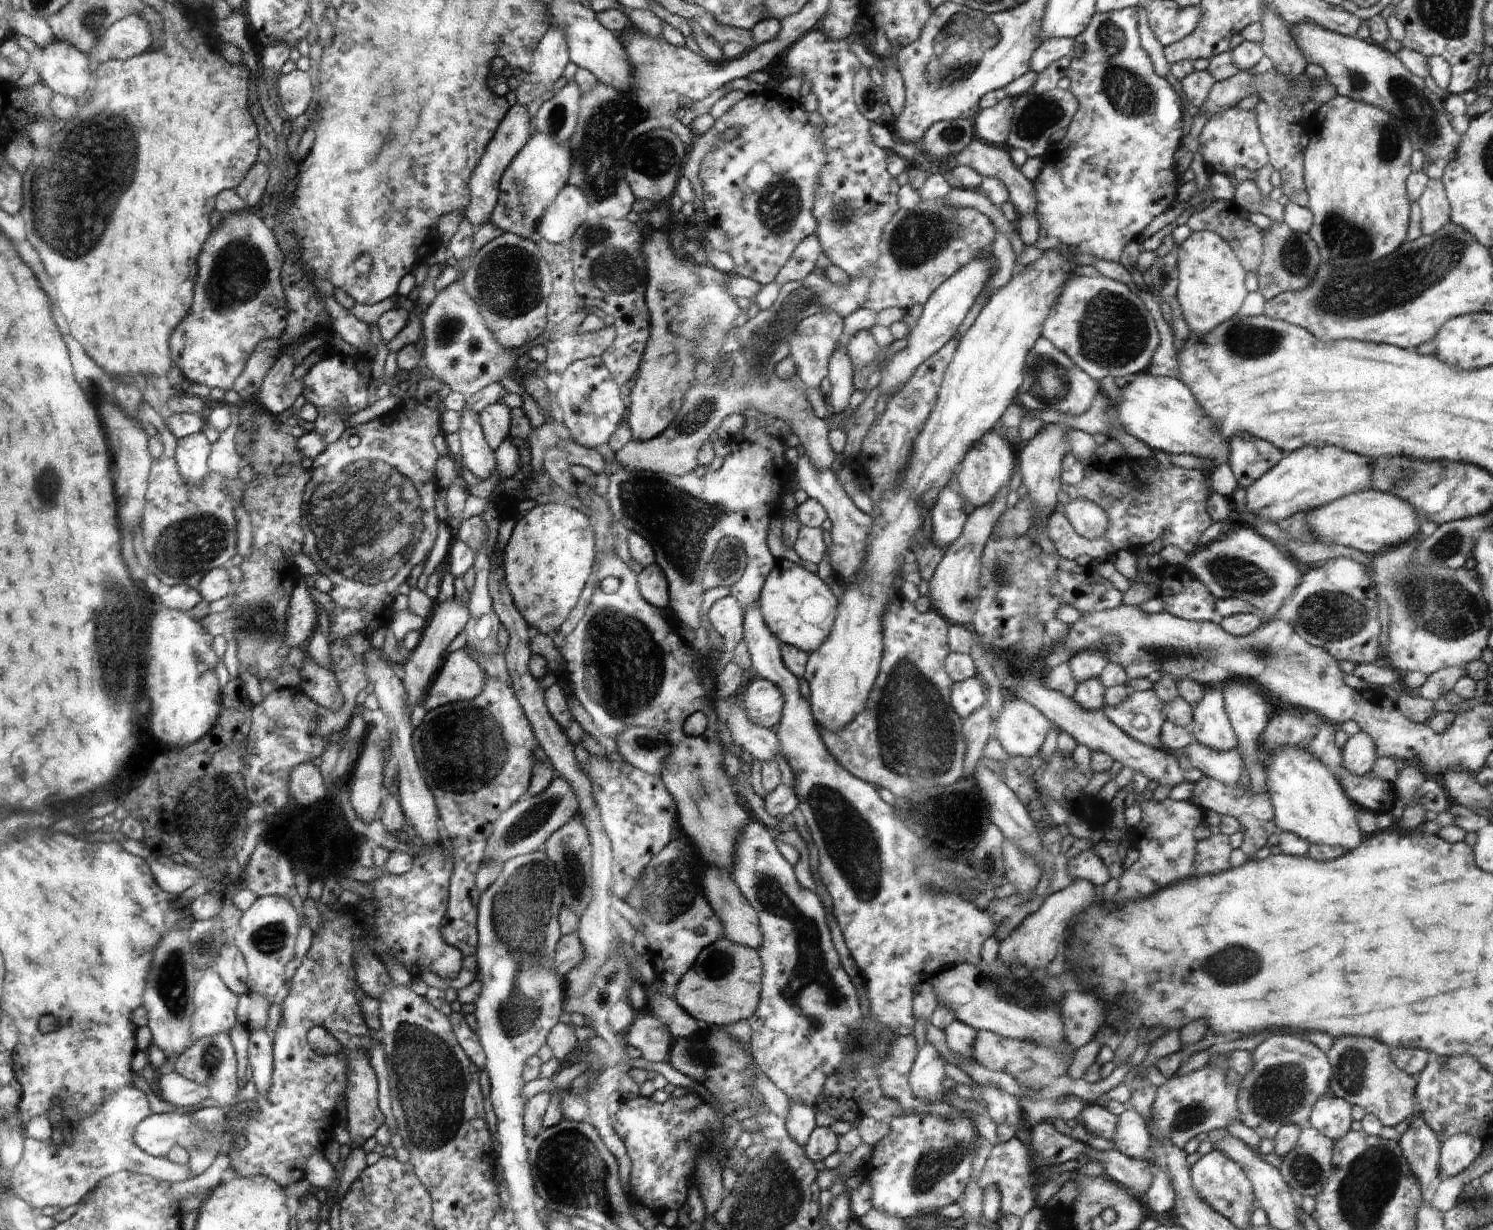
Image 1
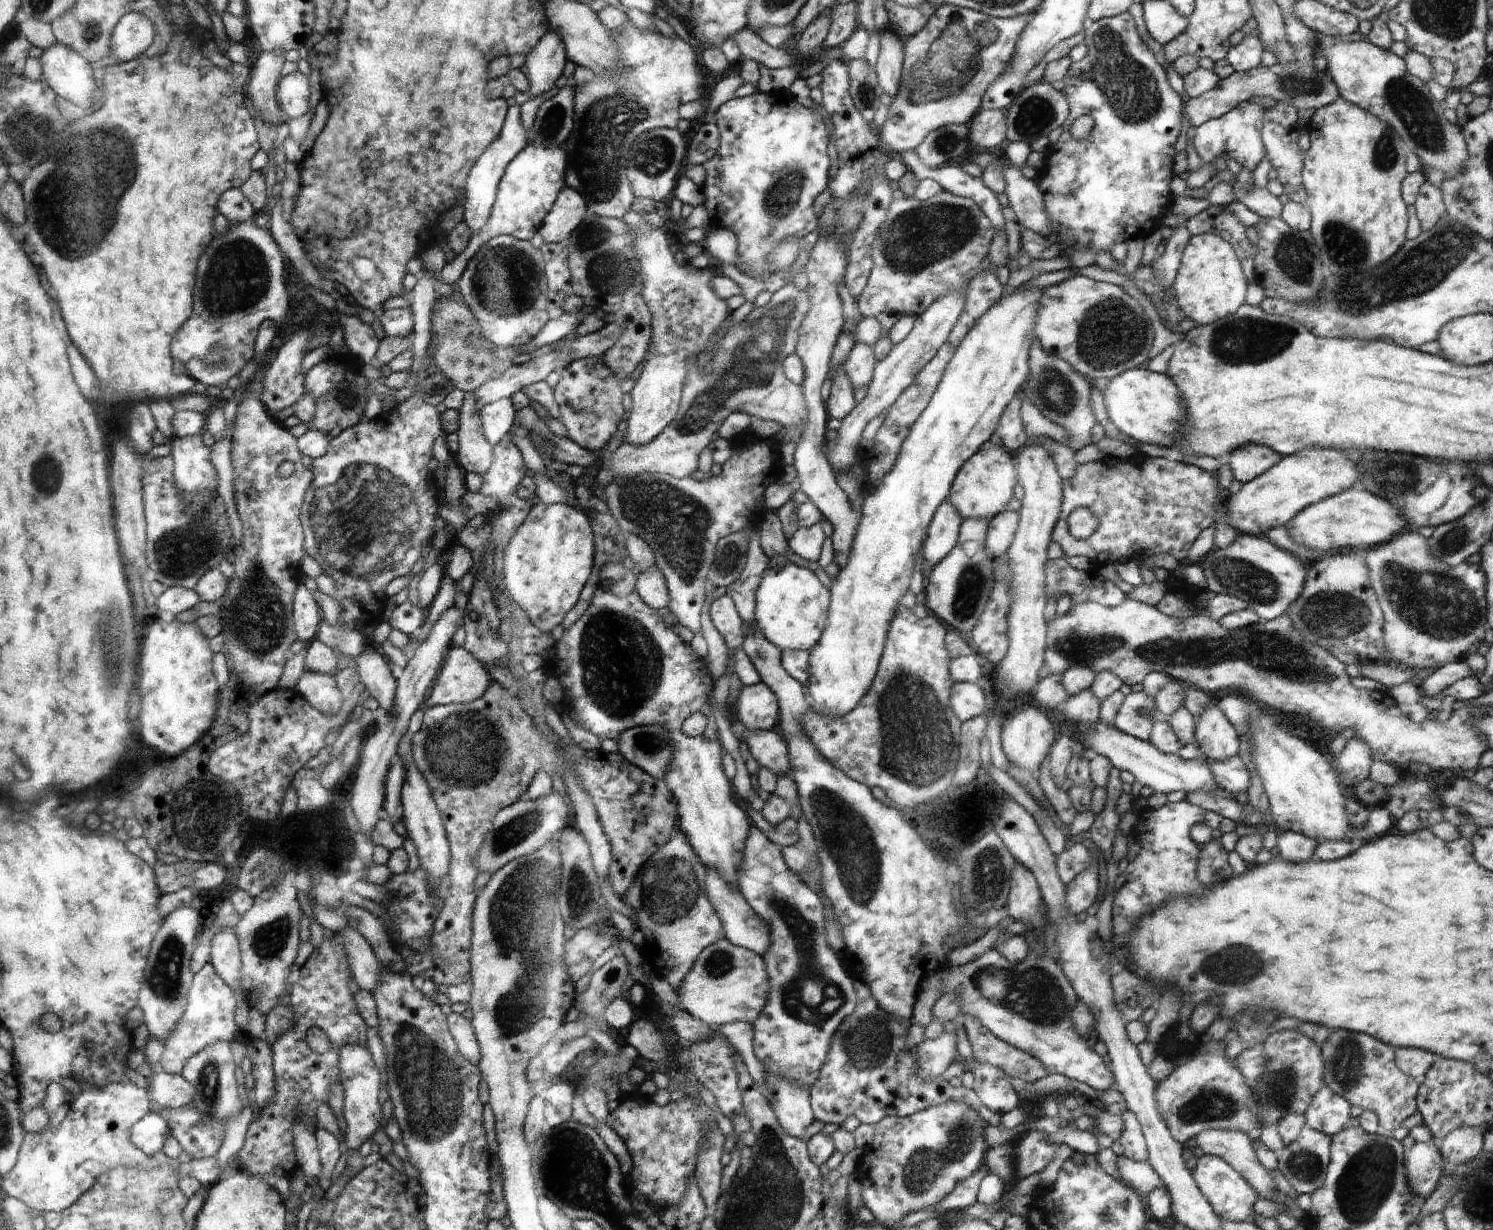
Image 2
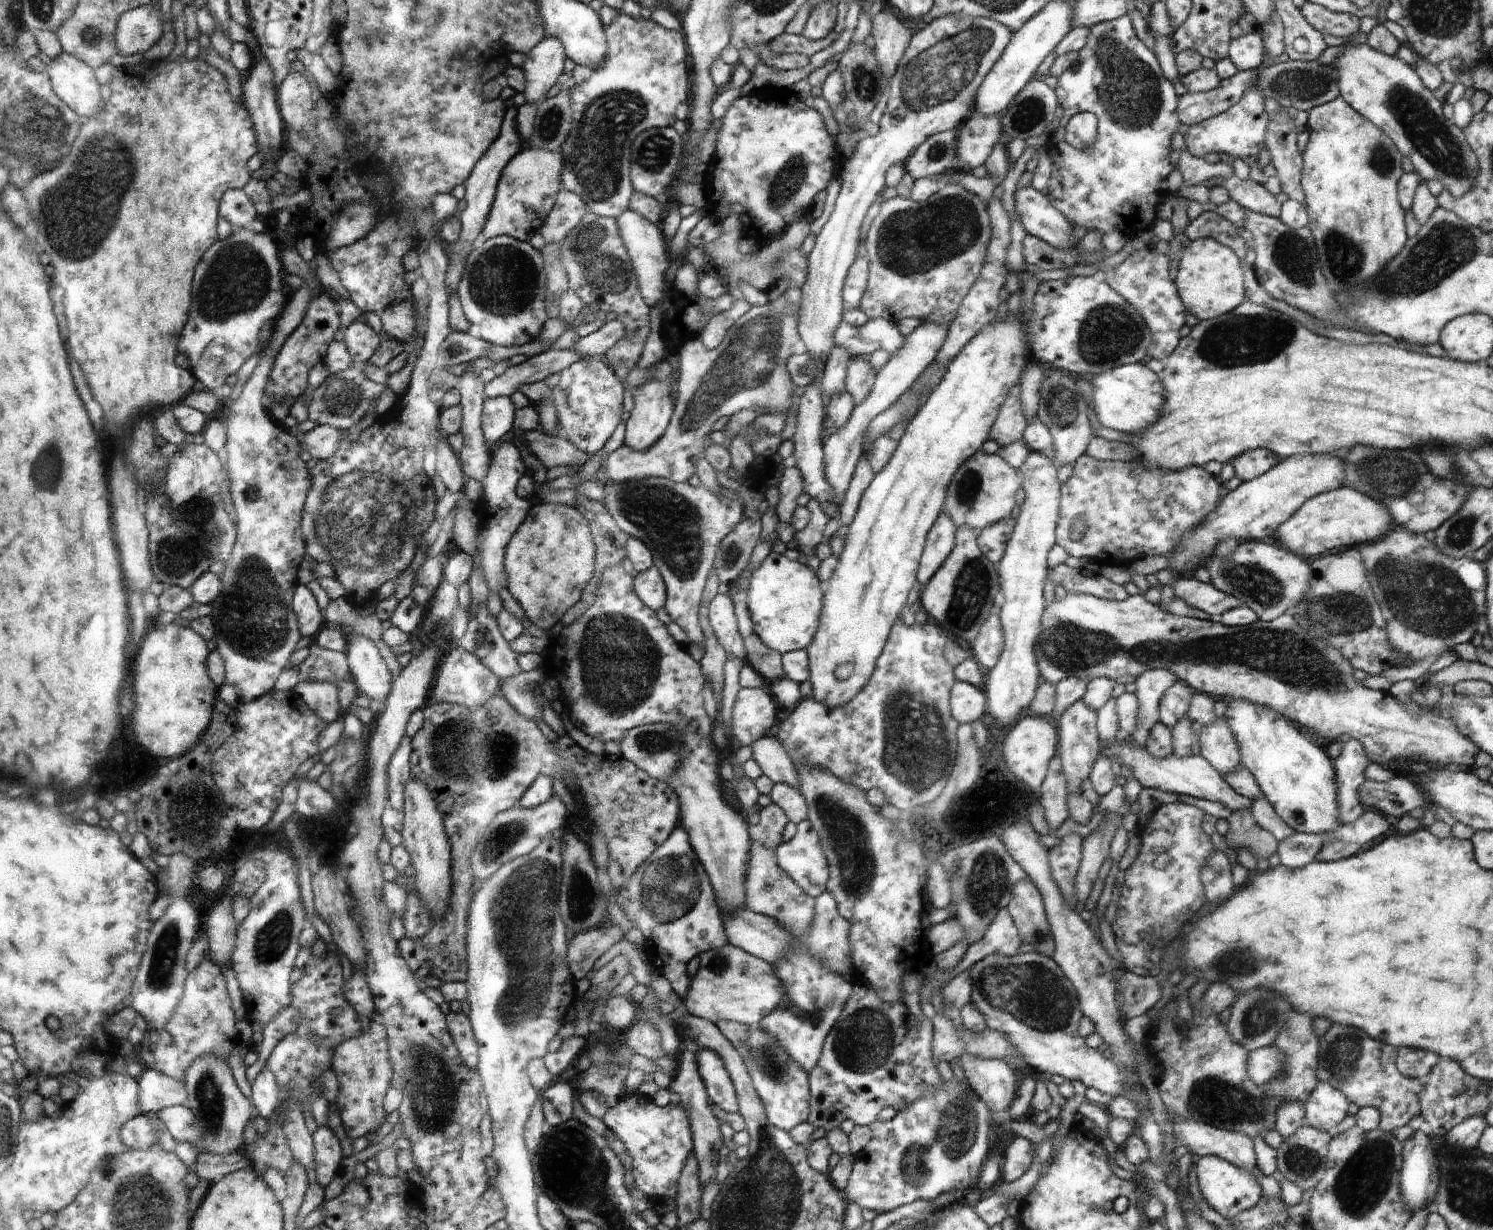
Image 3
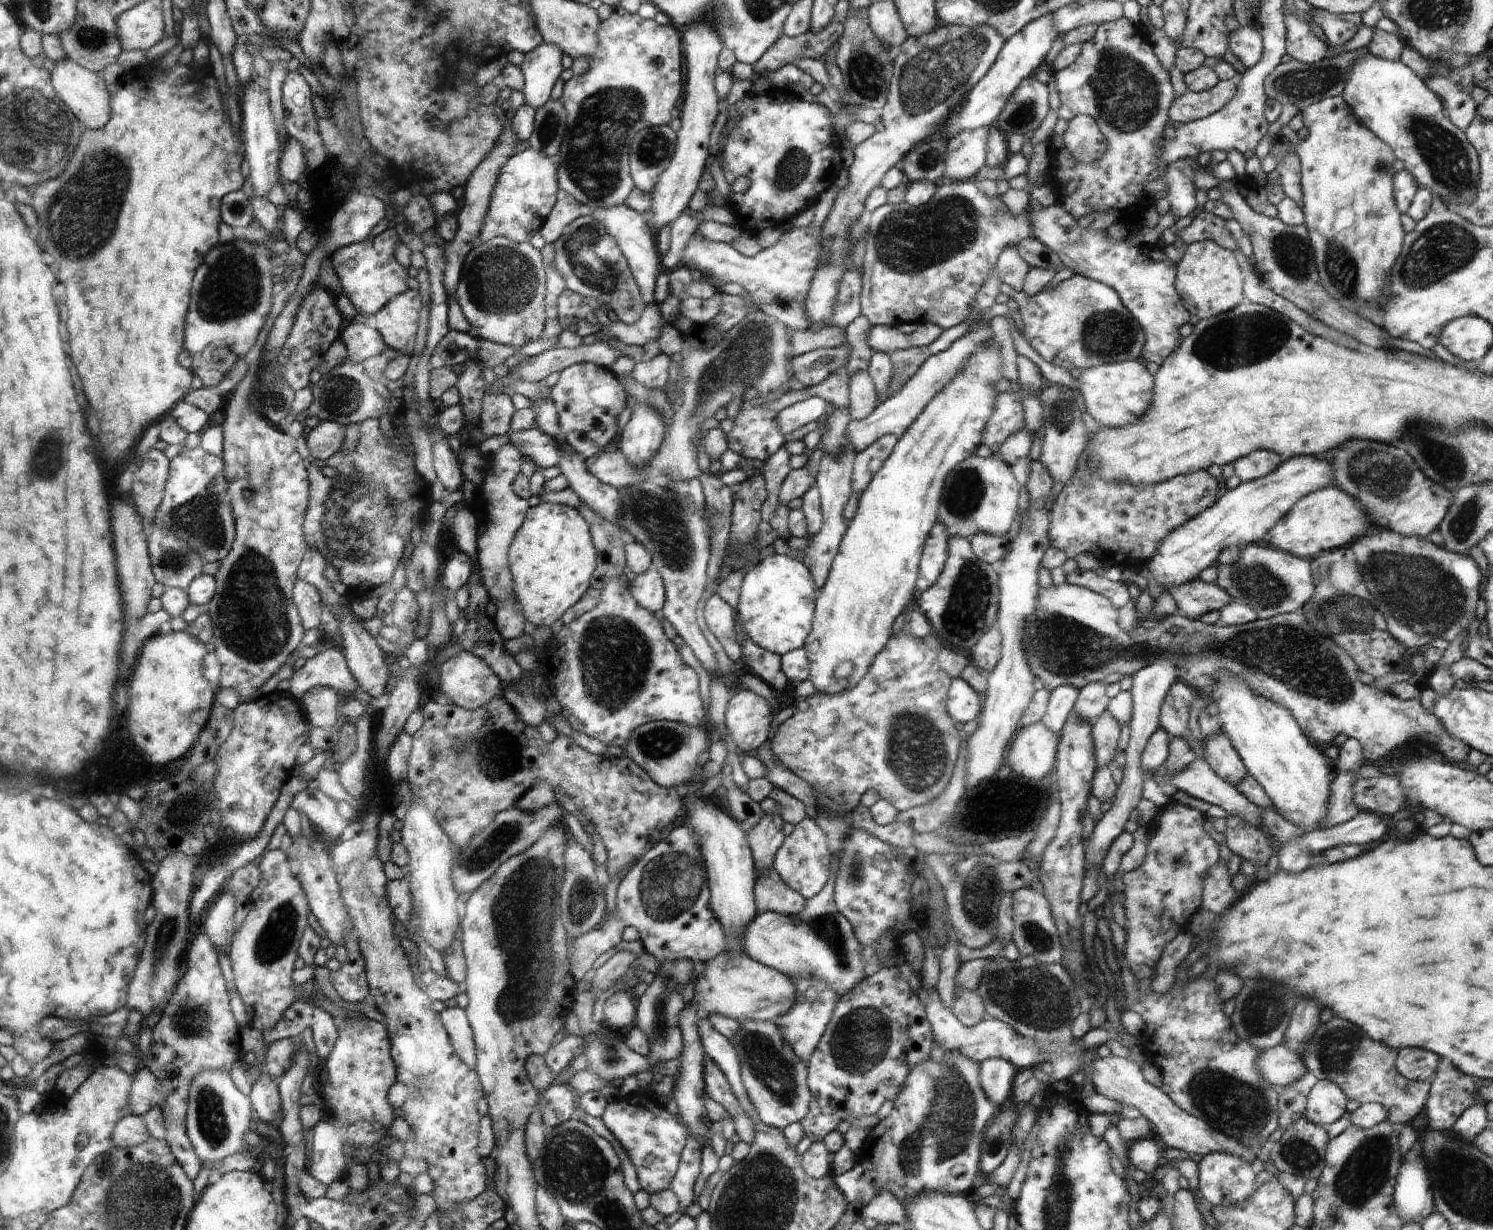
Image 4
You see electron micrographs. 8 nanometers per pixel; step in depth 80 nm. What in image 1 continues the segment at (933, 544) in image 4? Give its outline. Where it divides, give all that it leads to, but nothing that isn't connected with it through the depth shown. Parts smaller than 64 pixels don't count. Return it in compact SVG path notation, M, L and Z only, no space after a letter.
M946 486L938 496L932 511L932 537L946 550L963 531L967 514L964 512L963 498L950 486Z

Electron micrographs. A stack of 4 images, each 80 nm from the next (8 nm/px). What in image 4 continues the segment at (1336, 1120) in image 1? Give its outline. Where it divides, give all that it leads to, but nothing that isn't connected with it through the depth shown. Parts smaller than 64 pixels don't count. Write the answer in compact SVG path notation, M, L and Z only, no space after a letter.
M1317 1079L1306 1097L1304 1118L1314 1124L1332 1124L1347 1112L1347 1096L1329 1080Z

